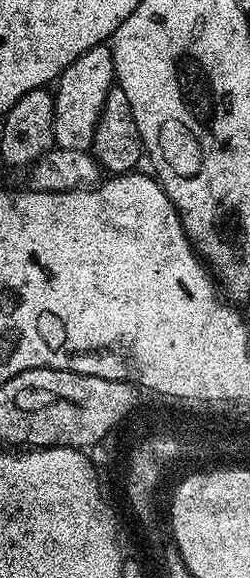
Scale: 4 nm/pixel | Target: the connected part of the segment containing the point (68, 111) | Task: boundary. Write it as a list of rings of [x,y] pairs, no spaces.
[[[101,44],[82,52],[60,73],[54,86],[54,124],[52,141],[61,150],[88,150],[94,140],[106,96],[114,85],[116,69],[111,45]]]

